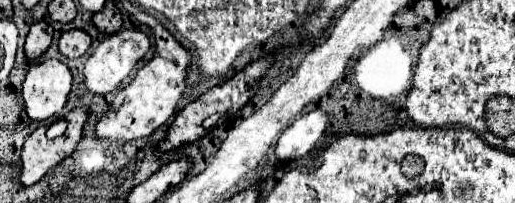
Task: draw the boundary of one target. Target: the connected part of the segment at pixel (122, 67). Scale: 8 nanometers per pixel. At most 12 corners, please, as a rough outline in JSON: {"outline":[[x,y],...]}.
{"outline":[[141,30],[107,36],[85,62],[93,94],[119,88],[151,50]]}

